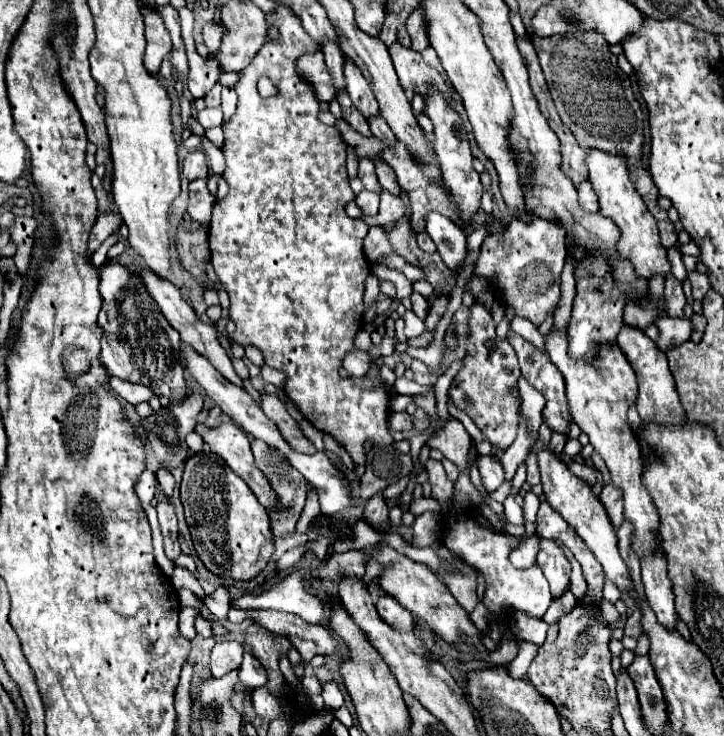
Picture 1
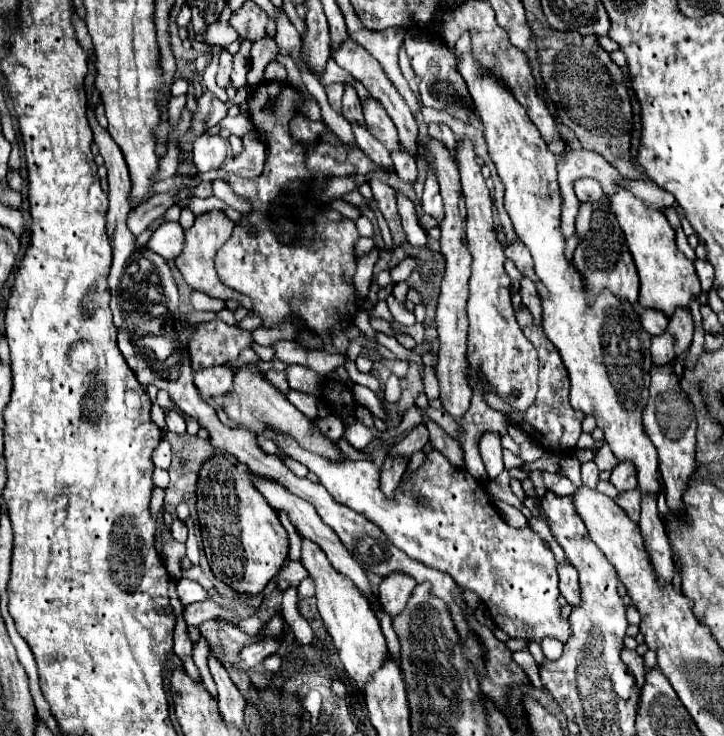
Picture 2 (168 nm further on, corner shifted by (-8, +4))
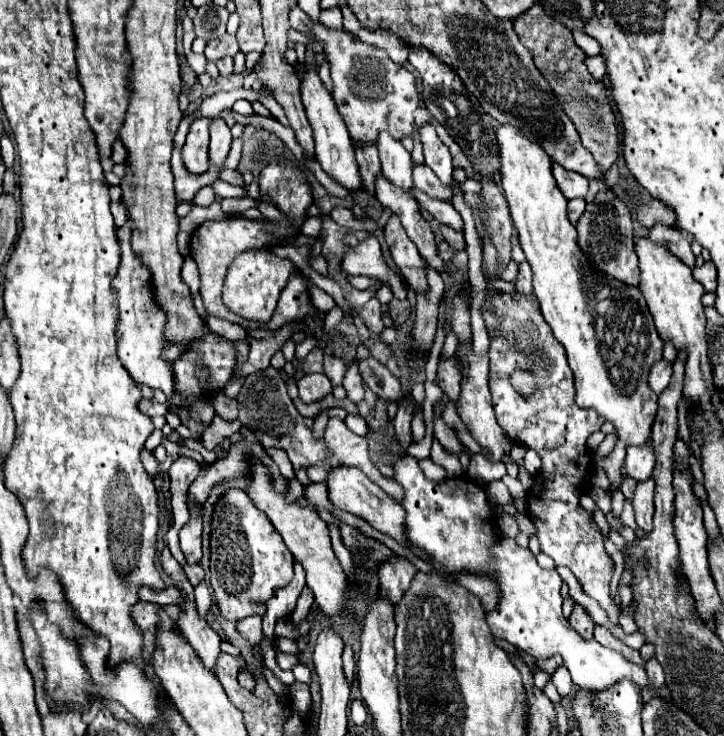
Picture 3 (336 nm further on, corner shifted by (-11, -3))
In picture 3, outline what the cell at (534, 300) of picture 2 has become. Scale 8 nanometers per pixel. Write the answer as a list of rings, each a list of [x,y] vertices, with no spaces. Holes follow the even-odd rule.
[[[522,262],[518,268],[518,280],[516,280],[516,290],[520,294],[532,294],[532,270],[528,262]]]

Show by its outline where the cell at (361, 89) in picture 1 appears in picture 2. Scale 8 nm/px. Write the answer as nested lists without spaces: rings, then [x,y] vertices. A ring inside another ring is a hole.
[[[367,99],[363,105],[363,115],[365,115],[365,123],[367,123],[371,135],[375,139],[379,139],[389,151],[397,151],[397,147],[399,147],[397,129],[393,127],[393,121],[389,119],[383,105],[377,99]]]

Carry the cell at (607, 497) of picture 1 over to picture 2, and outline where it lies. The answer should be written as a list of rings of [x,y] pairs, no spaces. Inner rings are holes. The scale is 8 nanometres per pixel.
[[[619,463],[611,473],[611,483],[619,493],[637,489],[637,473],[633,471],[633,467],[629,467],[629,463]]]

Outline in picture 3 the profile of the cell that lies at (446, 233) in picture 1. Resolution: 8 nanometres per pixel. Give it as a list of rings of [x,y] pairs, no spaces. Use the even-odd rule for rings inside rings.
[[[430,124],[420,126],[420,140],[422,140],[422,146],[424,146],[424,162],[434,170],[438,180],[446,188],[450,188],[452,172],[454,172],[450,150],[440,142],[436,130]]]

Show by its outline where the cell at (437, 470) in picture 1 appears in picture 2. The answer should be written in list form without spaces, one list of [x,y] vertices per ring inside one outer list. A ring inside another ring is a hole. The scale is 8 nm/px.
[[[275,435],[275,441],[299,463],[307,465],[309,471],[313,471],[319,477],[319,483],[327,487],[327,491],[333,495],[335,501],[355,509],[357,513],[363,513],[369,521],[373,521],[387,539],[401,551],[405,551],[411,559],[417,559],[437,571],[443,571],[451,575],[461,587],[475,591],[483,603],[489,609],[489,615],[493,623],[507,633],[509,637],[523,637],[527,641],[541,643],[545,637],[559,639],[563,645],[569,641],[569,621],[561,619],[561,605],[557,601],[559,597],[559,575],[557,575],[557,563],[553,553],[543,545],[537,533],[533,533],[529,527],[515,529],[503,521],[499,511],[491,505],[491,499],[477,479],[473,479],[467,473],[453,467],[445,455],[439,451],[429,451],[423,465],[411,473],[407,479],[401,479],[395,497],[389,499],[381,493],[379,487],[379,467],[373,461],[341,461],[333,463],[325,457],[313,455],[305,449],[301,449],[291,437],[287,435]]]

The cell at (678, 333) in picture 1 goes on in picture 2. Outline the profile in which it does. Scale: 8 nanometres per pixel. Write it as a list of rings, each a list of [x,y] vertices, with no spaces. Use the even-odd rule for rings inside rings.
[[[663,333],[659,337],[653,337],[651,343],[651,357],[653,357],[653,365],[665,365],[671,363],[675,357],[675,339],[669,333]]]

